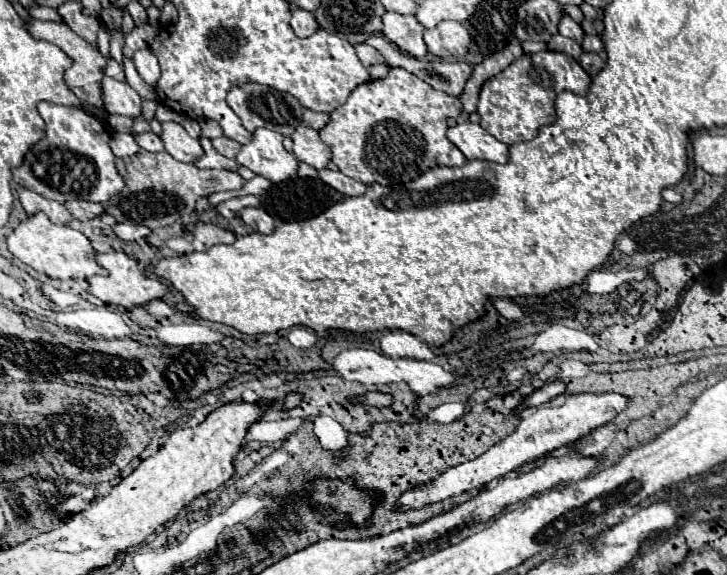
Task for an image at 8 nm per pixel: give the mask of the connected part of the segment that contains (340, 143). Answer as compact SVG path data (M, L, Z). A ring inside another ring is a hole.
M391 68L385 80L369 80L357 86L345 104L341 104L335 112L331 112L329 124L319 132L321 140L331 148L333 162L337 168L363 184L381 184L381 186L395 186L407 184L421 176L425 170L435 166L463 166L467 158L459 148L449 142L445 136L447 132L447 118L457 118L461 114L461 100L453 98L445 92L433 90L429 84L419 80L415 74L403 68Z

